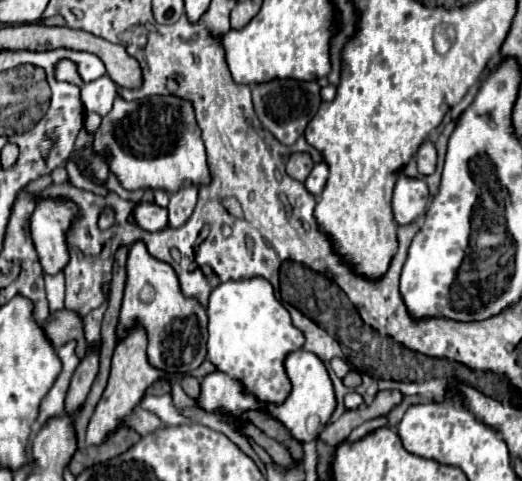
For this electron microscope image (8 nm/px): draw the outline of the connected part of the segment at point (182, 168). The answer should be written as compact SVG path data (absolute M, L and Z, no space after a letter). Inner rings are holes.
M153 96L137 102L115 98L113 110L103 116L95 134L95 152L111 152L111 172L119 176L127 190L163 188L169 194L177 192L183 182L209 184L209 164L201 142L201 128L189 100L177 96ZM153 104L153 110L151 110Z

